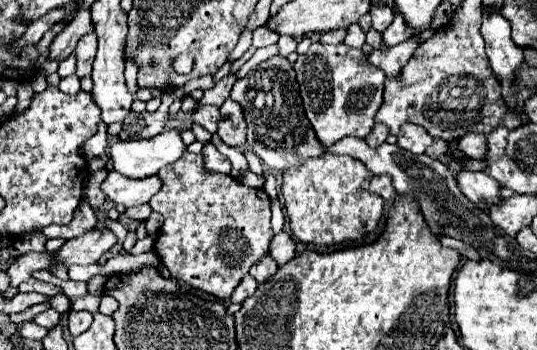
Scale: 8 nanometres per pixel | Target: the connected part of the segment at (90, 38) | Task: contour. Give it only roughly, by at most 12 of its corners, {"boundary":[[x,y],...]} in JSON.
{"boundary":[[94,33],[78,41],[76,75],[90,75],[96,57]]}

